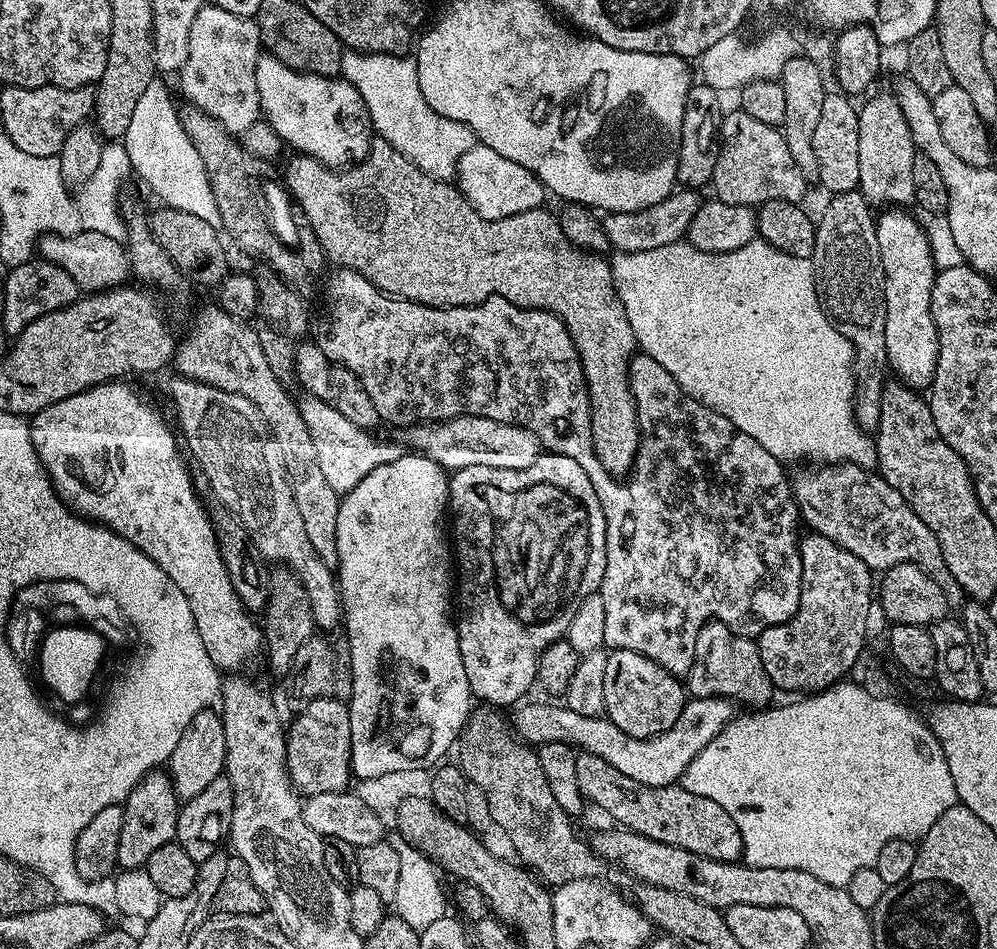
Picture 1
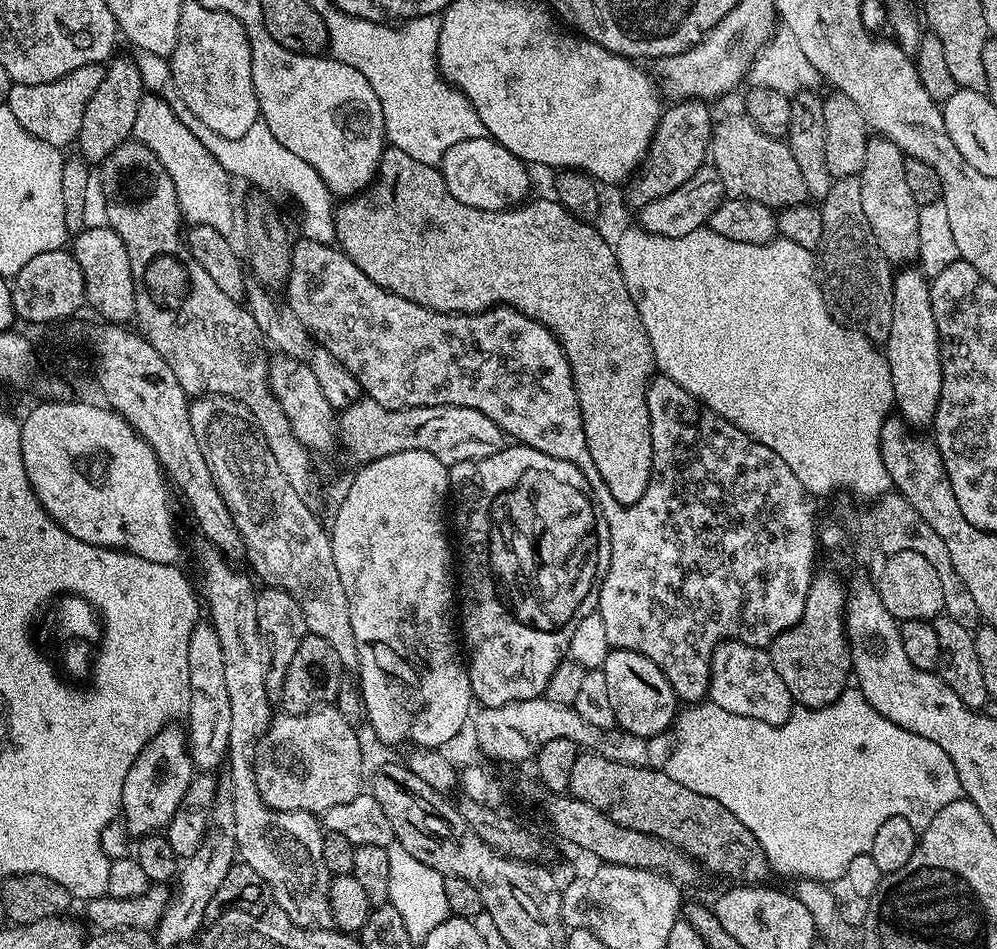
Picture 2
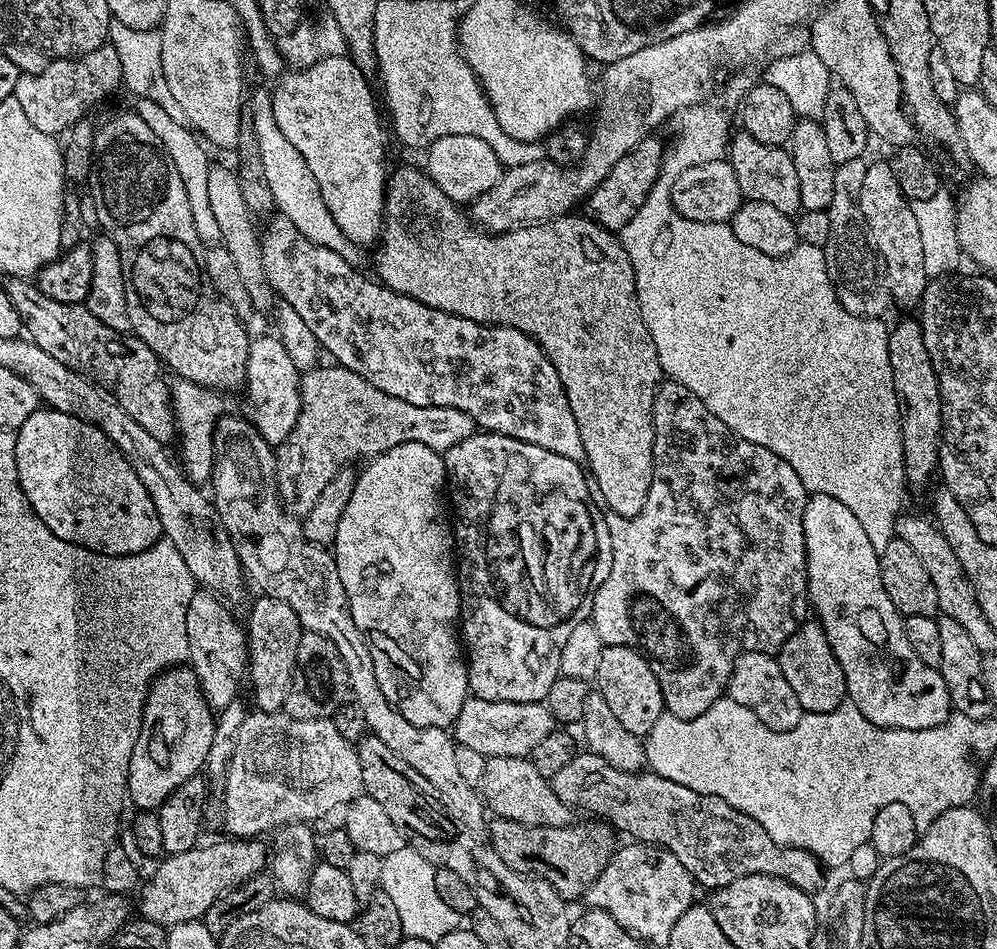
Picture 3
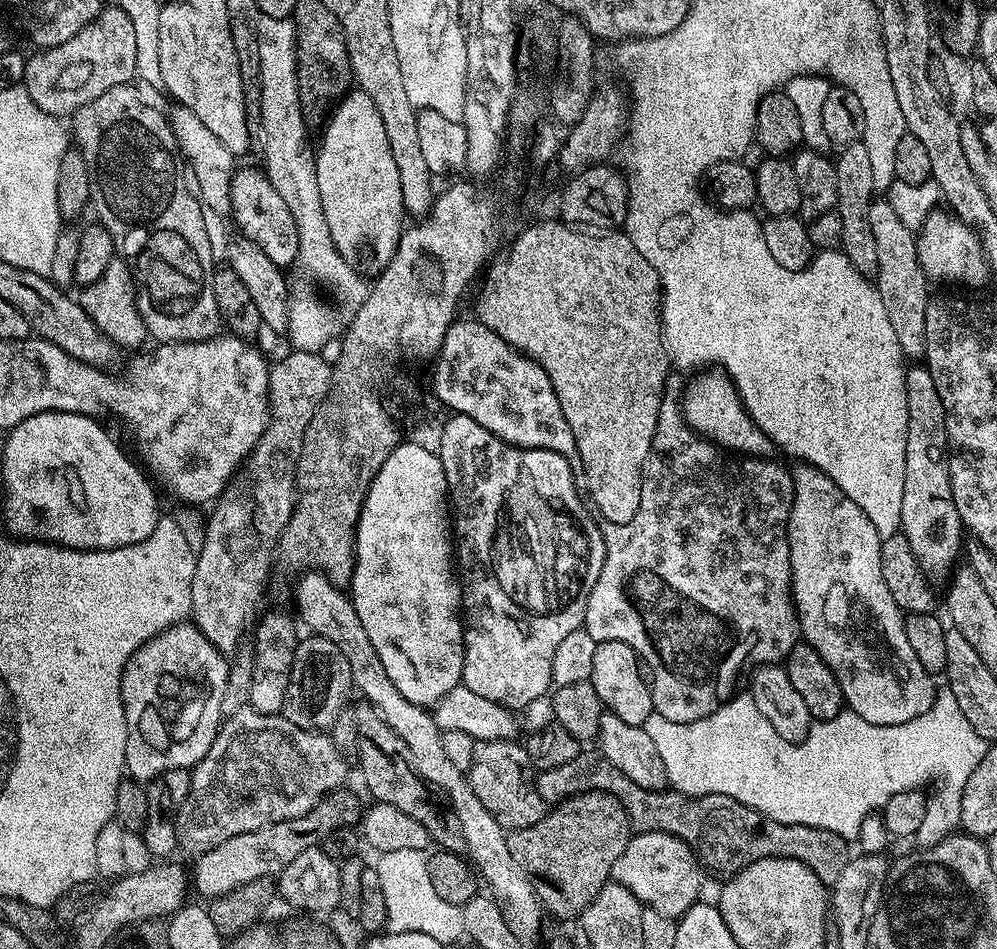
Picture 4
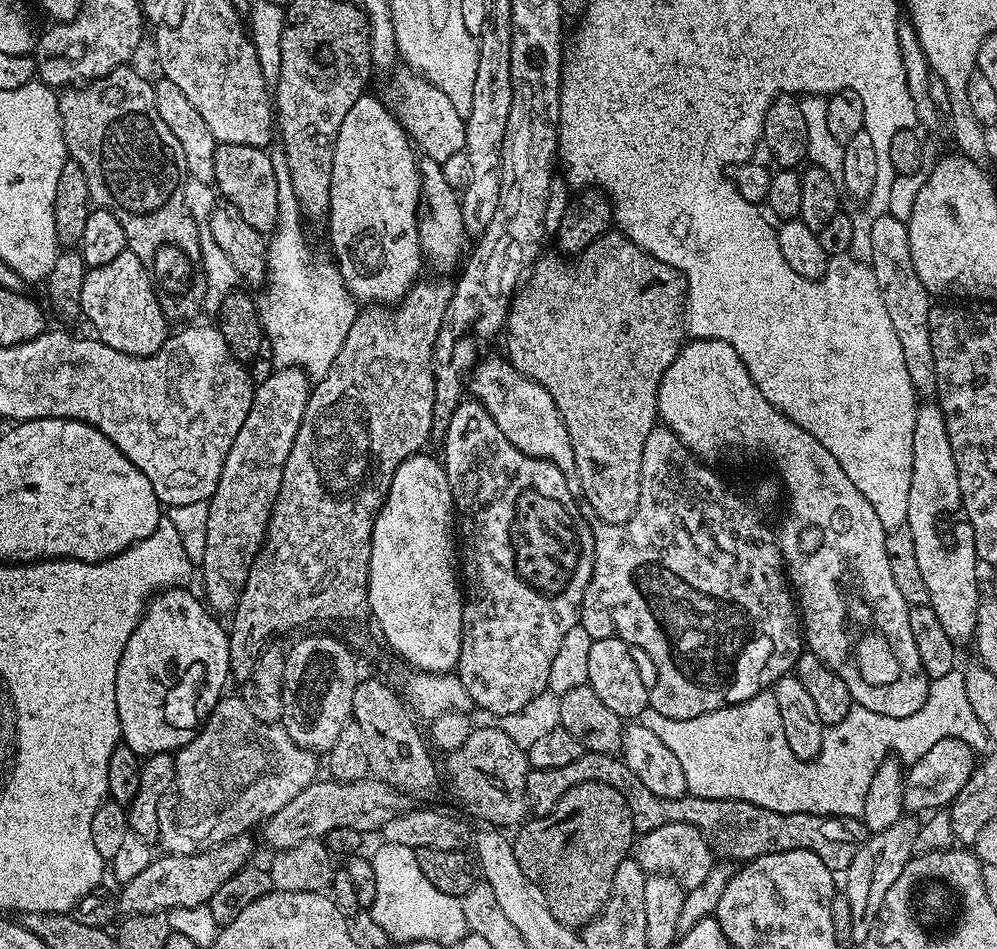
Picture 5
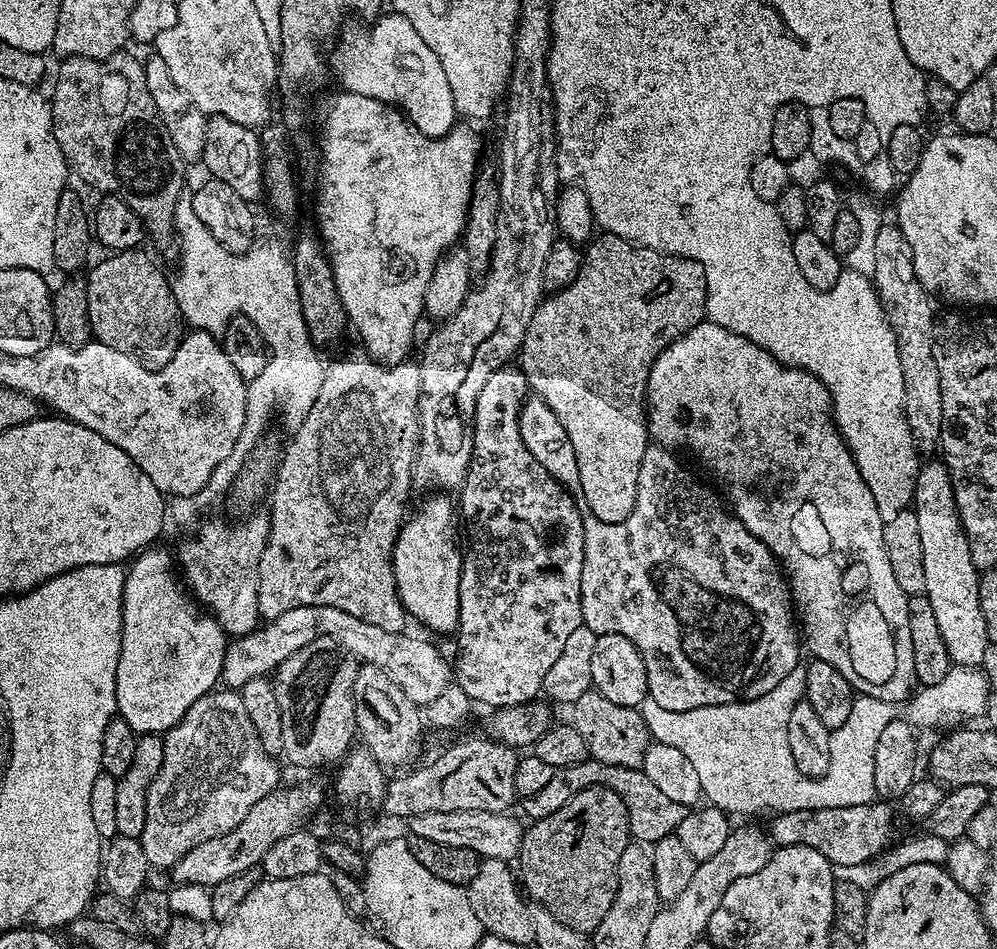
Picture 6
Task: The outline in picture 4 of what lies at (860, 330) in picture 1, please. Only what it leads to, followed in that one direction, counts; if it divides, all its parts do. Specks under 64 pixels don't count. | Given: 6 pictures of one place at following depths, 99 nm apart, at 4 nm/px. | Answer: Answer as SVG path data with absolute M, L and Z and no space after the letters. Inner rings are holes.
M863 139L855 140L853 144L848 144L845 148L839 149L834 163L836 173L838 174L838 202L834 211L842 218L842 238L839 247L848 255L850 262L865 276L871 277L878 266L878 246L874 246L874 234L870 234L870 206L874 199L874 193L877 191L874 186L874 173L872 163L870 163L870 150L866 150Z

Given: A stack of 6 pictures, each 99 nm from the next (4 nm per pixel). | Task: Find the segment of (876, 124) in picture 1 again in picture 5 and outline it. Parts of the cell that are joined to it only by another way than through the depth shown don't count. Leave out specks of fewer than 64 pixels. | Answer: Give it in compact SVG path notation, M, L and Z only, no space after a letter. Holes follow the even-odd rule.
M889 214L875 217L870 226L870 246L870 266L874 270L874 278L878 278L878 290L882 290L886 314L890 314L890 322L894 326L894 331L898 333L898 343L902 346L903 356L906 357L906 370L910 373L910 382L917 393L935 393L934 350L930 346L928 325L928 315L933 301L914 270L914 258L910 258L910 234L907 223Z

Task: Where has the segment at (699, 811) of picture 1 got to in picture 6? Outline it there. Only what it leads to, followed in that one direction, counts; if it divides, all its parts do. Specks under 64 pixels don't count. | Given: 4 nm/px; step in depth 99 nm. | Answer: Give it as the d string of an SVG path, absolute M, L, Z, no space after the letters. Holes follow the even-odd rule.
M524 754L517 759L516 773L514 774L514 786L516 787L517 797L528 796L524 801L519 801L520 808L528 815L529 821L541 820L554 810L562 810L578 790L586 790L590 786L604 784L622 802L626 802L626 814L628 815L628 831L633 841L639 842L644 846L651 846L664 836L675 833L682 818L686 818L689 809L683 804L674 802L671 798L666 798L650 778L640 768L627 768L626 766L610 766L594 759L578 762L578 766L566 766L565 768L555 768L546 766L537 756ZM873 802L862 806L777 812L771 817L770 839L781 848L810 846L810 850L818 850L833 866L858 866L875 861L893 843L892 812L887 806L884 802Z

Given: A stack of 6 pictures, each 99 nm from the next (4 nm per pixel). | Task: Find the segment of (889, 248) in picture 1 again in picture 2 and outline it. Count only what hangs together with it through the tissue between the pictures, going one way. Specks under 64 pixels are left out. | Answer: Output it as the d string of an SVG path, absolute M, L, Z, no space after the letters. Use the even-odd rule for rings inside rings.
M904 266L893 275L893 318L886 355L894 386L895 411L913 430L933 427L942 390L942 362L938 326L930 306L930 280L916 266Z

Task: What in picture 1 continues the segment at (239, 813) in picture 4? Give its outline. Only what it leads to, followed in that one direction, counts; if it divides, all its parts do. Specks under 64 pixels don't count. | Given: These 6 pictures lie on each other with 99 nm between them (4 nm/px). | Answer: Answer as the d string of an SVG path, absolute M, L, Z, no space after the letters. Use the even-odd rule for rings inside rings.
M331 695L307 701L304 713L286 732L288 777L297 793L305 797L327 792L343 792L353 779L348 705Z

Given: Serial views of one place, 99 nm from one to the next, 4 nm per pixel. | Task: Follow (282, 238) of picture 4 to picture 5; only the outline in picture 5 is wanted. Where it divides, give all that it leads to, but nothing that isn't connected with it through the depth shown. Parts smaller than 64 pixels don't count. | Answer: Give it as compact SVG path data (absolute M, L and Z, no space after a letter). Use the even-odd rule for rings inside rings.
M217 143L214 150L214 188L233 204L249 226L265 234L272 234L278 222L278 183L274 178L272 157L263 148L245 144Z

